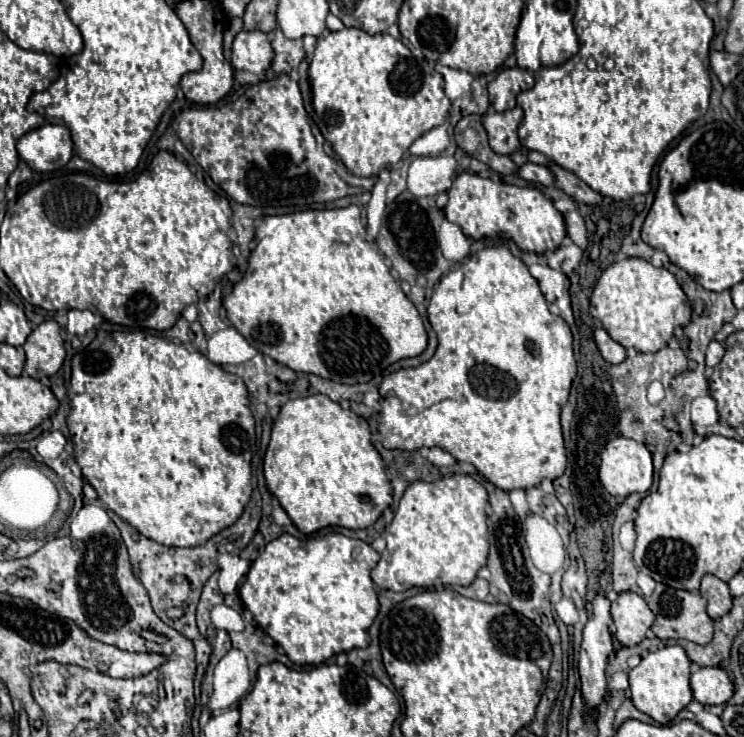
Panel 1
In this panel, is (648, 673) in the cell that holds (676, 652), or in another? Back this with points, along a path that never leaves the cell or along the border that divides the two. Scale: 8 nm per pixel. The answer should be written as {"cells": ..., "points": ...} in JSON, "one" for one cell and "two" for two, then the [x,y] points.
{"cells":"one","points":[[669,660],[662,675]]}

